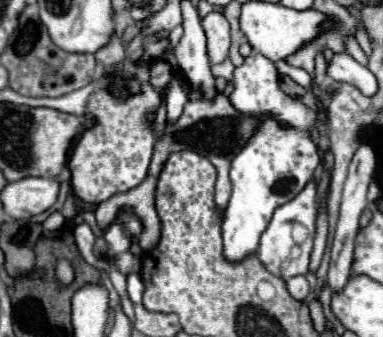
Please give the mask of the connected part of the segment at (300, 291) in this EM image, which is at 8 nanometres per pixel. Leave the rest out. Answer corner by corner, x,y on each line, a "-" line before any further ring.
304,275
290,277
290,279
286,281
286,287
288,287
290,295
292,295
294,299
298,299
298,301
306,301
308,295
310,295
310,285
308,285
308,281
306,281

